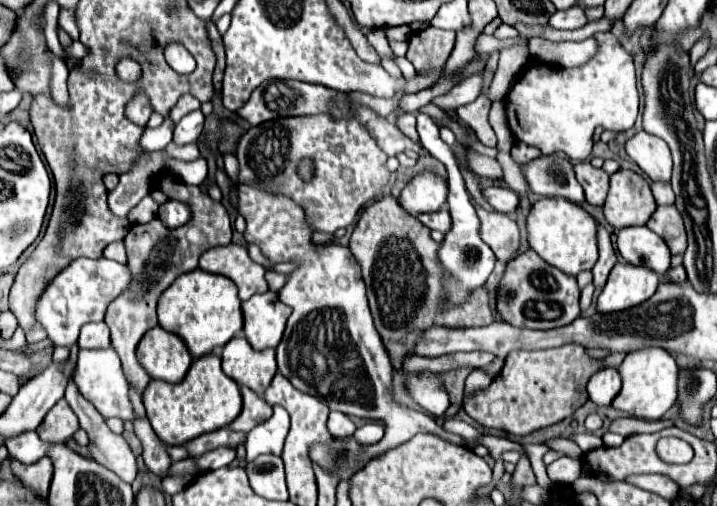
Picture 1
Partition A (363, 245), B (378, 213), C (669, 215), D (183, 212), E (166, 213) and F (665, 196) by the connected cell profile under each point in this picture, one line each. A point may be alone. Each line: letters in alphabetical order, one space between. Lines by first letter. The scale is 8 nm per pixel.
A B
C
D E
F

